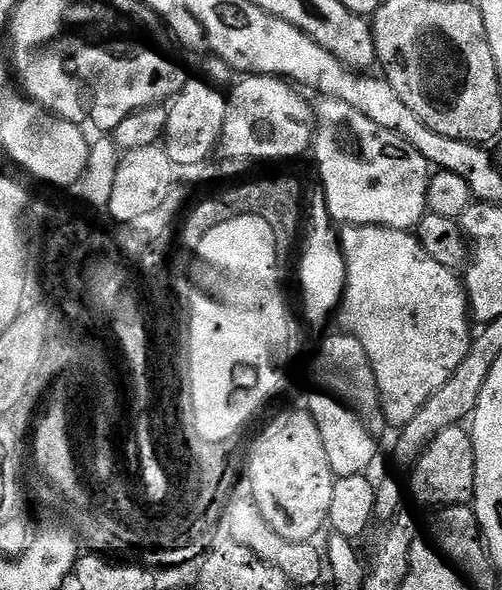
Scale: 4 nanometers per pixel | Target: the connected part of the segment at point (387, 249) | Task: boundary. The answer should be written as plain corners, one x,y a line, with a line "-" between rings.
348,225
342,230
341,246
346,265
346,285
337,308
339,325
343,328
340,330
346,336
355,337
357,343
361,343
361,347
365,347
365,355
369,359
369,363
373,367
373,375
377,379
379,401
383,405
384,422
388,426
402,427
409,423
409,419
413,419
413,415
417,415
417,411
421,411
421,407
425,407
429,395
433,395
433,391
437,391
437,387
443,386
449,380
449,375
453,375
453,371
457,371
461,359
465,359
465,355
469,351
473,336
473,328
471,329
473,318
467,304
467,291
464,282
456,270
437,263
437,259
433,259
433,255
429,255
429,251
425,251
425,247
421,247
418,236
406,229
387,229
383,225

